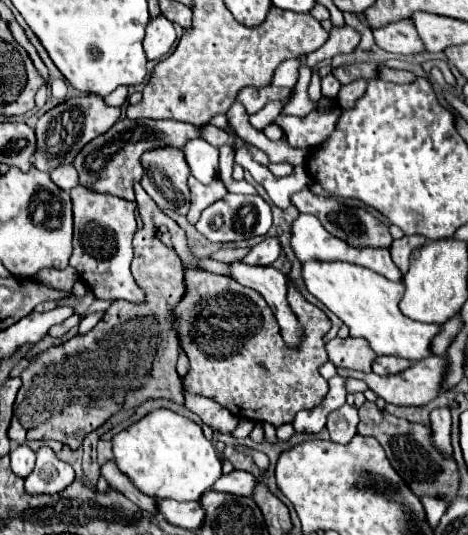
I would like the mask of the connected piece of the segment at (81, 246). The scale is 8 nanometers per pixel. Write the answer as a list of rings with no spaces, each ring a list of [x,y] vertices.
[[[79,185],[73,187],[71,201],[73,201],[75,235],[73,235],[73,255],[69,265],[77,269],[81,281],[89,287],[95,299],[107,299],[107,301],[125,299],[131,303],[143,303],[145,293],[141,291],[141,287],[137,287],[129,271],[133,259],[131,239],[133,233],[137,231],[137,223],[135,223],[137,203],[113,195],[93,193]]]

